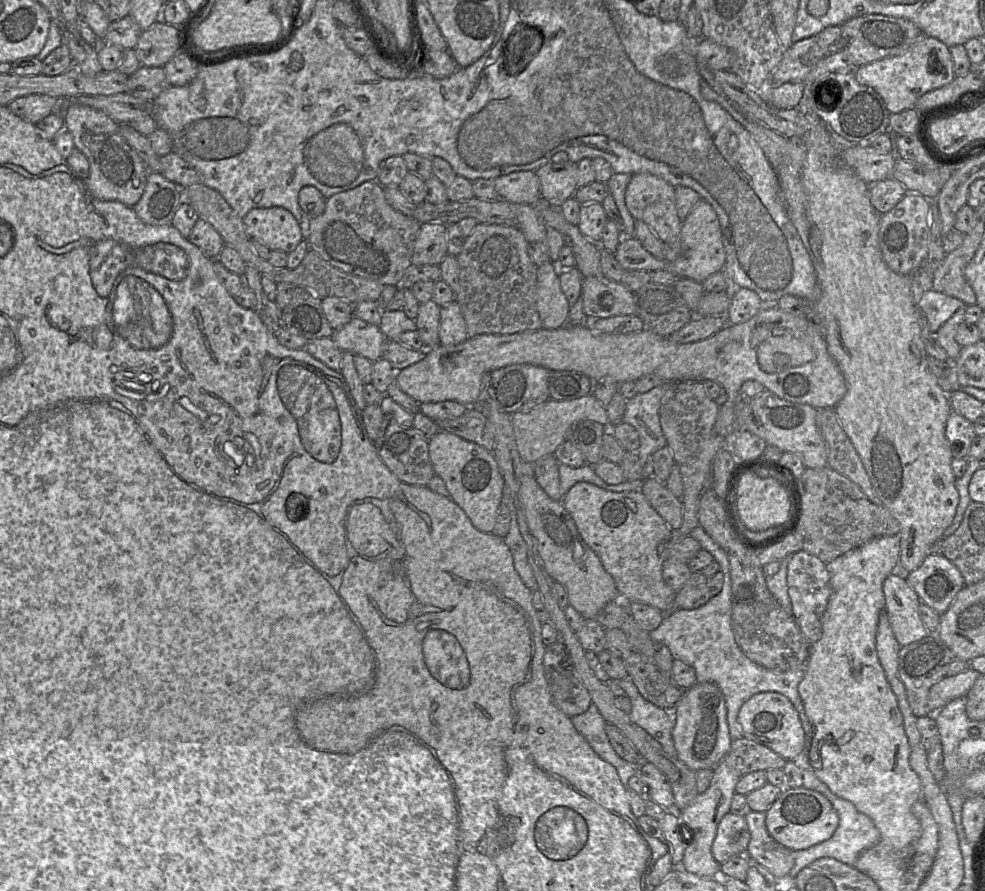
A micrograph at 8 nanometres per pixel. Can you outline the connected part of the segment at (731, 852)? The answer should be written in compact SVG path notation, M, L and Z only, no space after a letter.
M727 813L718 824L711 852L714 859L722 864L735 856L746 855L749 841L745 818Z

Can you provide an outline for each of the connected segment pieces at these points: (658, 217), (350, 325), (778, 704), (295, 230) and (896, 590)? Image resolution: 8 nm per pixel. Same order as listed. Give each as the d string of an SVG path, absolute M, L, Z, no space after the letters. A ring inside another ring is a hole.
M649 173L632 175L625 192L625 203L632 217L647 224L661 241L680 237L682 220L675 206L675 187L662 178Z
M355 316L341 328L335 329L331 338L342 352L364 356L371 362L383 358L385 345L389 341L379 326L368 323Z
M761 692L753 695L741 706L737 721L743 738L769 748L786 761L804 758L805 733L801 720L791 701L783 694Z
M282 207L253 208L242 220L248 236L271 251L289 254L303 240L300 224Z
M893 572L883 583L883 593L885 611L893 634L901 647L930 634L919 615L921 600L906 579Z

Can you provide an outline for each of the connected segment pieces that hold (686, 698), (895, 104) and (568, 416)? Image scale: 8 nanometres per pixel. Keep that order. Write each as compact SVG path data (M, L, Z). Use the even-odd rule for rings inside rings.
M696 683L684 690L675 708L672 739L677 758L693 771L714 768L727 756L732 738L724 695L714 683Z
M923 33L903 54L860 66L854 75L858 83L872 88L882 97L891 114L914 108L921 96L951 83L955 78L950 49L940 40Z
M592 394L574 400L549 399L529 410L511 414L511 419L519 456L530 466L544 456L553 455L557 447L566 440L570 426L578 420L595 421L610 428L606 408Z

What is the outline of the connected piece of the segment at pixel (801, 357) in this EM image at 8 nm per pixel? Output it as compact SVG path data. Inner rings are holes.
M788 332L783 335L769 336L757 347L757 362L767 373L804 365L815 358L815 352L804 341Z

